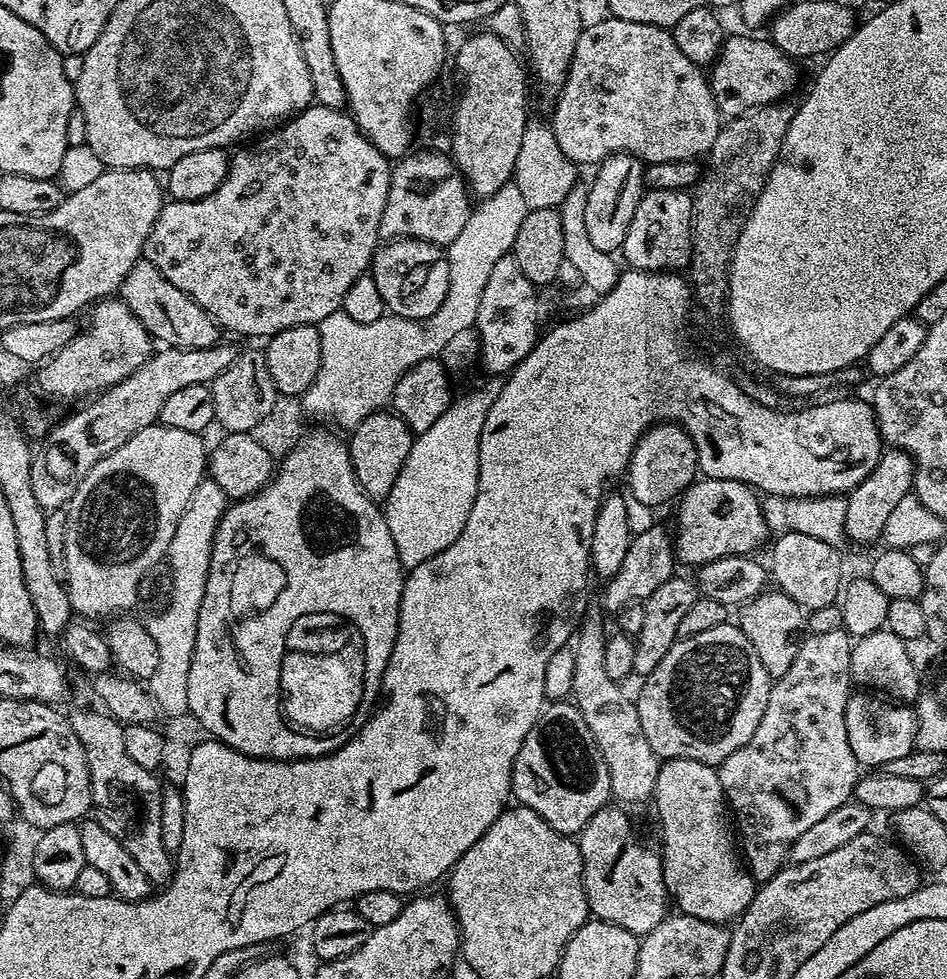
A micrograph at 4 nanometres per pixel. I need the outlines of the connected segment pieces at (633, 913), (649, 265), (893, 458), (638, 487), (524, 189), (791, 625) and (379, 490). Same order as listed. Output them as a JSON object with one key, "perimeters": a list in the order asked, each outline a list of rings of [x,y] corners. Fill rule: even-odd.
{"perimeters":[[[[620,806],[598,810],[578,834],[584,867],[584,893],[589,913],[595,919],[622,926],[622,930],[630,930],[630,934],[642,938],[669,915],[670,897],[664,881],[663,859],[640,844],[636,828],[623,810]]],[[[653,188],[645,191],[638,202],[638,210],[634,210],[634,218],[630,218],[630,230],[626,230],[626,242],[622,249],[622,256],[628,259],[628,264],[640,272],[671,272],[684,270],[688,259],[692,256],[692,240],[694,229],[692,227],[692,197],[684,190],[666,190]]],[[[887,449],[881,453],[878,466],[847,495],[845,537],[851,542],[868,544],[882,536],[890,514],[901,500],[909,497],[915,487],[916,461],[904,449]]],[[[661,422],[645,432],[644,437],[636,443],[634,454],[628,463],[626,481],[628,488],[632,491],[631,499],[636,504],[643,506],[648,500],[656,500],[661,506],[667,505],[668,500],[675,501],[683,493],[689,484],[693,483],[698,476],[698,465],[696,462],[696,447],[687,432],[679,424]]],[[[529,119],[526,130],[522,130],[522,146],[518,149],[518,162],[514,162],[511,178],[511,183],[518,186],[529,210],[559,209],[566,194],[570,194],[578,183],[576,172],[578,165],[562,154],[562,146],[558,146],[558,138],[554,138],[551,123],[547,119]]],[[[765,590],[744,604],[739,612],[738,627],[746,634],[746,638],[750,638],[750,646],[754,646],[754,654],[762,658],[762,666],[766,666],[766,674],[770,678],[786,674],[786,670],[790,670],[790,662],[798,658],[800,642],[806,635],[808,626],[806,609],[784,592]]],[[[381,410],[370,414],[358,425],[357,428],[351,429],[350,435],[347,437],[346,443],[348,453],[350,454],[350,462],[354,474],[358,478],[360,488],[371,500],[383,502],[388,499],[390,490],[394,490],[394,482],[398,479],[398,474],[402,470],[402,466],[406,462],[406,454],[410,454],[410,446],[414,439],[414,433],[406,426],[406,422],[402,422],[402,418],[397,416],[391,410]]]]}

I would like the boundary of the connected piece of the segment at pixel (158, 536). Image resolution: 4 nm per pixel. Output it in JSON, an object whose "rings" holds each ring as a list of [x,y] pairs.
{"rings":[[[159,422],[151,424],[142,430],[138,430],[138,434],[134,434],[134,438],[122,442],[122,446],[118,446],[118,450],[114,450],[114,454],[106,454],[106,458],[102,458],[102,462],[95,464],[90,470],[90,474],[86,474],[84,481],[76,487],[76,492],[66,505],[68,509],[68,525],[66,526],[66,550],[64,551],[62,572],[66,577],[66,587],[68,589],[68,597],[72,603],[72,611],[77,617],[83,618],[88,622],[96,622],[92,620],[98,619],[99,616],[112,618],[117,614],[127,613],[129,611],[127,608],[135,606],[136,591],[139,590],[140,583],[144,580],[144,575],[146,575],[159,560],[161,563],[161,561],[167,557],[168,547],[174,538],[174,530],[178,530],[178,522],[182,518],[182,514],[186,510],[186,506],[190,502],[194,490],[198,486],[198,482],[205,479],[206,448],[204,452],[204,439],[205,437],[199,432],[174,430]]]}

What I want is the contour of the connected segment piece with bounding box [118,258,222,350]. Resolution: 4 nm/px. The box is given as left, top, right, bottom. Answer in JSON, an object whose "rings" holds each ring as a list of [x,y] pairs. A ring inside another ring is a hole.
{"rings":[[[141,258],[136,265],[126,274],[118,293],[119,299],[123,300],[128,309],[135,314],[138,322],[151,334],[153,341],[169,348],[215,348],[222,336],[220,325],[216,324],[174,282],[170,282],[159,272],[154,265]],[[220,336],[220,337],[219,337]],[[161,340],[161,341],[160,341]]]}

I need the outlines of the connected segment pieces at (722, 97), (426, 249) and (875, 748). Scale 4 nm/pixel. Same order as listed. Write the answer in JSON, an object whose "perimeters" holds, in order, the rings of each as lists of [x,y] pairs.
{"perimeters":[[[[759,35],[732,36],[725,39],[716,60],[710,65],[708,84],[712,87],[714,102],[721,117],[741,116],[758,106],[775,104],[783,101],[796,88],[800,72],[796,69],[797,61],[786,55],[771,39],[759,40]]],[[[401,238],[381,243],[372,256],[370,275],[378,286],[385,309],[402,320],[422,321],[440,307],[450,286],[447,251],[439,244],[425,240]]],[[[860,690],[848,697],[844,713],[846,738],[850,738],[850,750],[854,750],[854,758],[865,769],[876,770],[886,762],[894,762],[894,758],[906,758],[906,754],[910,754],[916,748],[916,714],[907,703],[893,702],[891,699]]]]}

